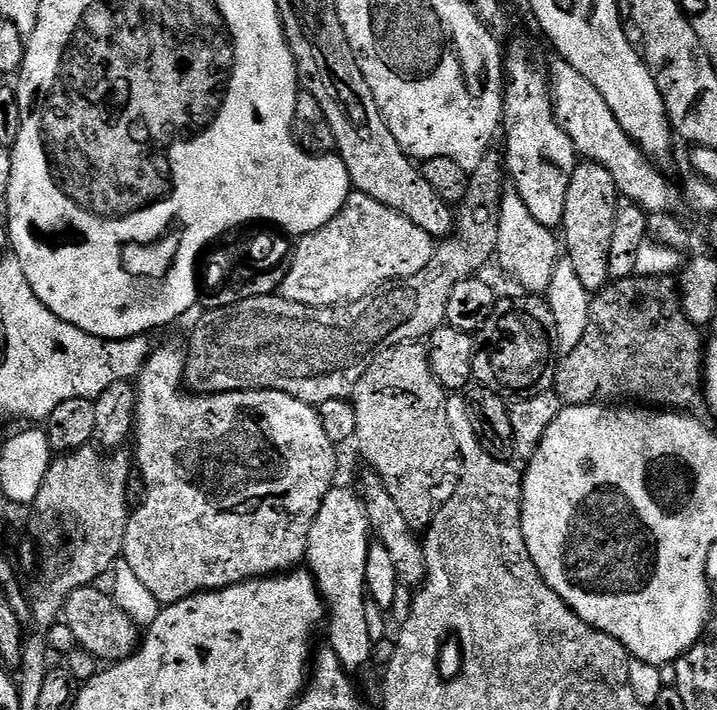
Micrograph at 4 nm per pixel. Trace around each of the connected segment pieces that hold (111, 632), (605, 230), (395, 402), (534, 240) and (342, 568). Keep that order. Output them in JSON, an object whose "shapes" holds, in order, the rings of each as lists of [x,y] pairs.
{"shapes":[[[[89,586],[72,592],[62,609],[63,621],[77,641],[75,643],[97,661],[124,660],[136,651],[142,639],[141,633],[138,625],[114,603],[111,595],[107,591],[99,592],[98,589],[99,587]]],[[[577,163],[570,178],[570,190],[566,190],[562,244],[566,249],[566,259],[572,263],[578,278],[582,278],[582,286],[586,286],[590,294],[599,292],[610,280],[608,255],[610,242],[614,238],[617,203],[616,183],[614,178],[610,178],[610,170],[606,170],[601,164]]],[[[409,342],[397,348],[386,350],[362,374],[354,393],[358,414],[358,430],[355,447],[360,447],[367,467],[380,475],[381,482],[390,490],[390,498],[398,505],[398,514],[406,518],[413,530],[427,529],[438,511],[458,490],[462,471],[459,446],[451,433],[447,421],[447,400],[449,393],[432,373],[430,352],[423,343]]],[[[514,190],[505,191],[502,198],[502,214],[498,222],[498,246],[495,259],[512,276],[520,279],[525,293],[547,293],[552,275],[562,259],[562,244],[557,233],[551,228],[542,226],[534,214],[530,214],[526,202]]],[[[334,486],[326,494],[314,526],[310,526],[307,571],[316,579],[316,588],[326,609],[327,645],[352,674],[372,656],[374,642],[370,638],[370,625],[366,623],[366,606],[370,602],[366,582],[366,558],[370,547],[370,525],[364,501],[348,488]]]]}

